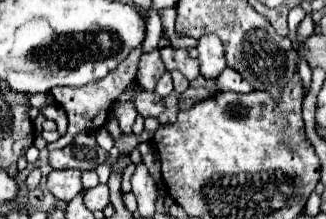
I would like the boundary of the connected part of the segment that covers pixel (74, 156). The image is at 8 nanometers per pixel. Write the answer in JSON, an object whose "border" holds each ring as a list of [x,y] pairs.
{"border":[[[78,134],[74,142],[62,150],[50,152],[50,166],[54,170],[76,168],[76,170],[96,170],[100,162],[108,160],[108,152],[100,148],[94,134]]]}

